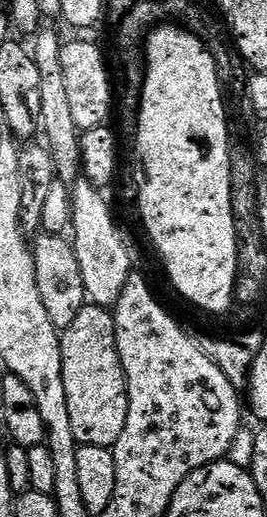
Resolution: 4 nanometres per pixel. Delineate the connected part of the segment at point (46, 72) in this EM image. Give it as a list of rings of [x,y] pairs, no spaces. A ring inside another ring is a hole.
[[[40,28],[39,32],[34,34],[33,52],[37,71],[41,71],[41,119],[39,124],[46,144],[53,155],[55,172],[58,180],[64,185],[71,187],[75,181],[81,177],[83,160],[81,159],[81,147],[79,138],[81,130],[73,119],[73,107],[69,103],[69,90],[65,85],[65,71],[61,63],[61,51],[65,44],[64,38],[59,38],[59,33],[55,29]]]

